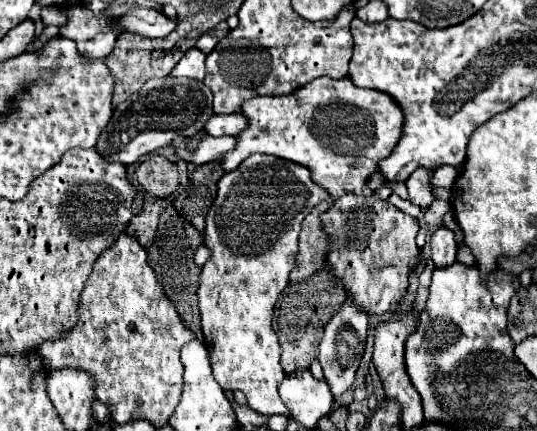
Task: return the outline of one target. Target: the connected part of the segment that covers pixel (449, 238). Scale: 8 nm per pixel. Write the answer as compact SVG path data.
M447 227L437 229L431 235L431 259L435 267L451 265L455 261L455 255L457 255L457 243L453 239L453 231Z

